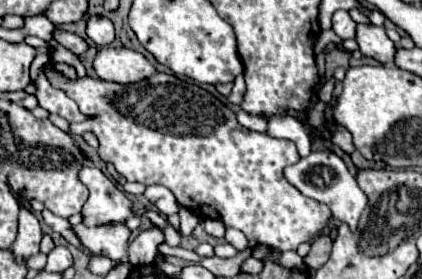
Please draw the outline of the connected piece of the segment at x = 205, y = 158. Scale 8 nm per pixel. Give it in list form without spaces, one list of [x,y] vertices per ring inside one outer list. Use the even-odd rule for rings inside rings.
[[[47,42],[45,48],[49,48],[49,62],[43,66],[47,80],[53,88],[61,88],[69,98],[73,98],[81,114],[87,116],[83,122],[70,124],[69,133],[83,135],[87,130],[93,132],[99,140],[97,150],[101,160],[113,164],[115,170],[129,182],[141,182],[145,186],[165,184],[177,196],[177,202],[195,212],[199,218],[223,220],[225,226],[241,230],[247,240],[259,240],[261,244],[281,252],[295,250],[301,242],[309,242],[331,218],[331,210],[323,202],[303,196],[281,176],[287,164],[295,164],[299,160],[293,142],[241,128],[235,114],[207,90],[165,72],[155,72],[153,76],[141,80],[141,84],[117,84],[91,76],[73,80],[55,68],[53,50]]]

